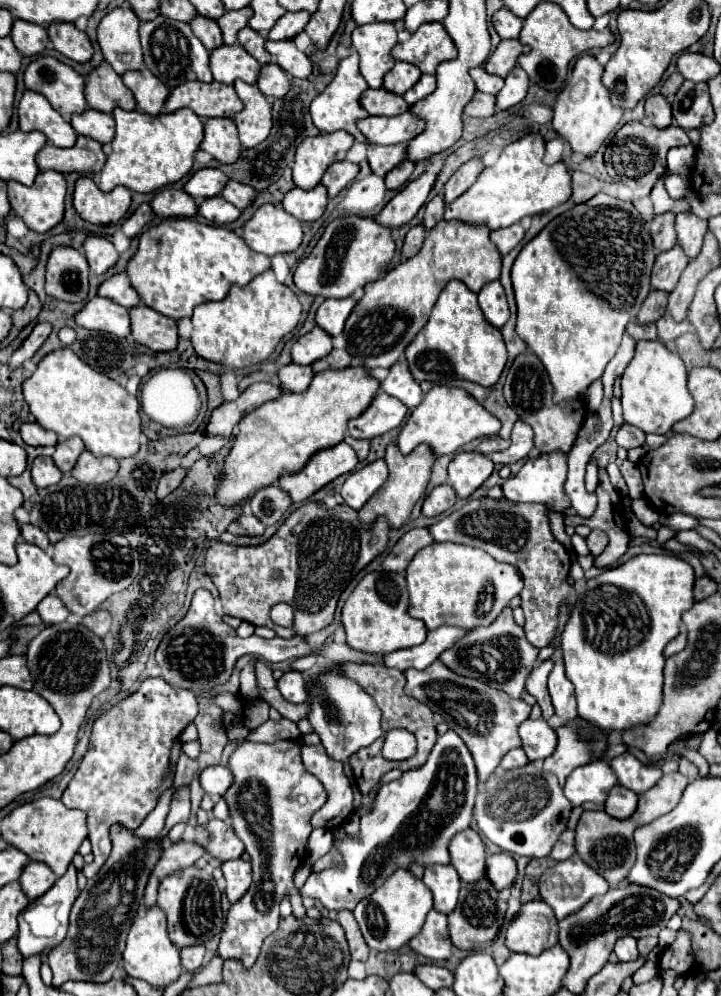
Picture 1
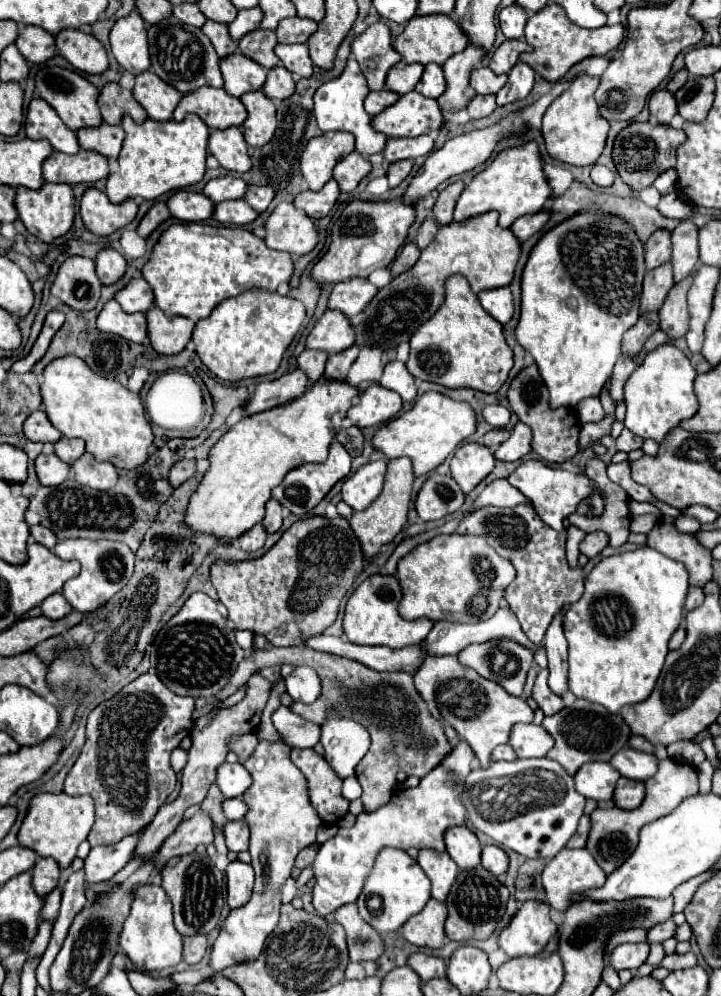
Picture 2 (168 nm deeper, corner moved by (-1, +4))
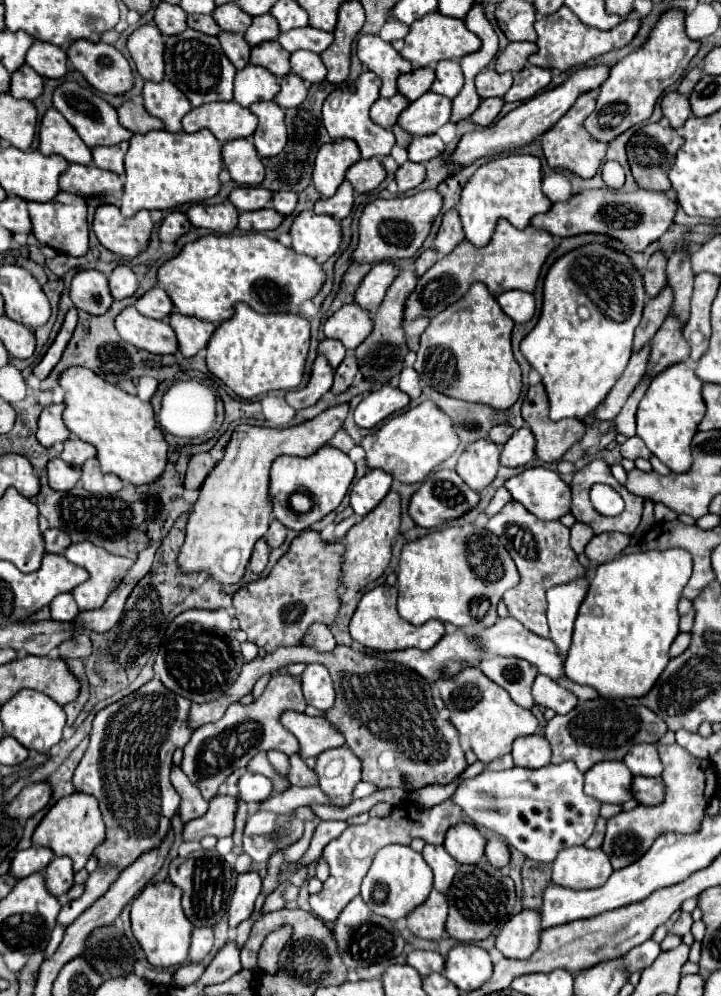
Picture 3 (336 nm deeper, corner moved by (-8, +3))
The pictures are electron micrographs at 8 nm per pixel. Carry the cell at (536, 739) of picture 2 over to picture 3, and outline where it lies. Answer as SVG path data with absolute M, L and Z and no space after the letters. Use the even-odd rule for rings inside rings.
M532 734L516 738L516 742L512 744L512 756L514 766L536 770L550 764L552 752L548 750L548 742L544 742L542 734Z

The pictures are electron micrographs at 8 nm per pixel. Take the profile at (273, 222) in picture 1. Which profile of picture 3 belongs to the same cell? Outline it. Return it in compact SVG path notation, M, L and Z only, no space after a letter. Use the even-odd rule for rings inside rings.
M308 210L294 220L290 236L292 248L298 254L312 256L320 264L324 264L340 248L342 226L332 216L314 214L314 210Z

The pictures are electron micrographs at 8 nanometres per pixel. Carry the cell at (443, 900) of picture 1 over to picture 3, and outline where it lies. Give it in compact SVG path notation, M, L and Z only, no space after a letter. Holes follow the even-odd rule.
M426 844L422 850L422 856L434 872L434 888L440 892L446 892L458 870L458 862L446 852L444 846L434 846L434 844Z

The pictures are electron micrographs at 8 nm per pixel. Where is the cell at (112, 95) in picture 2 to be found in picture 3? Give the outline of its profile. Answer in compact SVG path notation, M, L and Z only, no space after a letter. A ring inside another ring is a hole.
M140 100L124 102L118 110L118 116L120 116L120 124L134 134L146 134L150 130L164 130L164 124L158 118L150 116Z

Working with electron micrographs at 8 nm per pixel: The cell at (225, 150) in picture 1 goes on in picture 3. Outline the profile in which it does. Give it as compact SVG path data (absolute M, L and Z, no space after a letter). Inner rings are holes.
M232 140L222 148L222 160L232 180L240 186L258 186L264 180L264 166L252 142Z

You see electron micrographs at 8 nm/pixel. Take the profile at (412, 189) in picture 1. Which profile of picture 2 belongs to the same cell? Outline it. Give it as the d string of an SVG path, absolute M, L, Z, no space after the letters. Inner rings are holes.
M517 113L505 117L501 123L493 125L493 127L487 127L487 129L481 129L481 131L473 131L473 133L465 133L465 135L459 135L459 137L453 137L451 141L447 141L441 149L429 153L429 157L425 159L425 165L419 167L419 171L415 173L413 177L413 183L407 187L405 195L403 195L403 201L409 201L409 203L417 203L421 199L425 199L431 191L435 191L443 181L447 181L449 177L453 175L459 175L459 173L465 173L469 169L475 169L479 165L483 165L489 155L493 153L495 149L495 143L499 139L503 139L503 135L507 133L519 133L523 131L523 127L513 127L513 119L515 119Z

